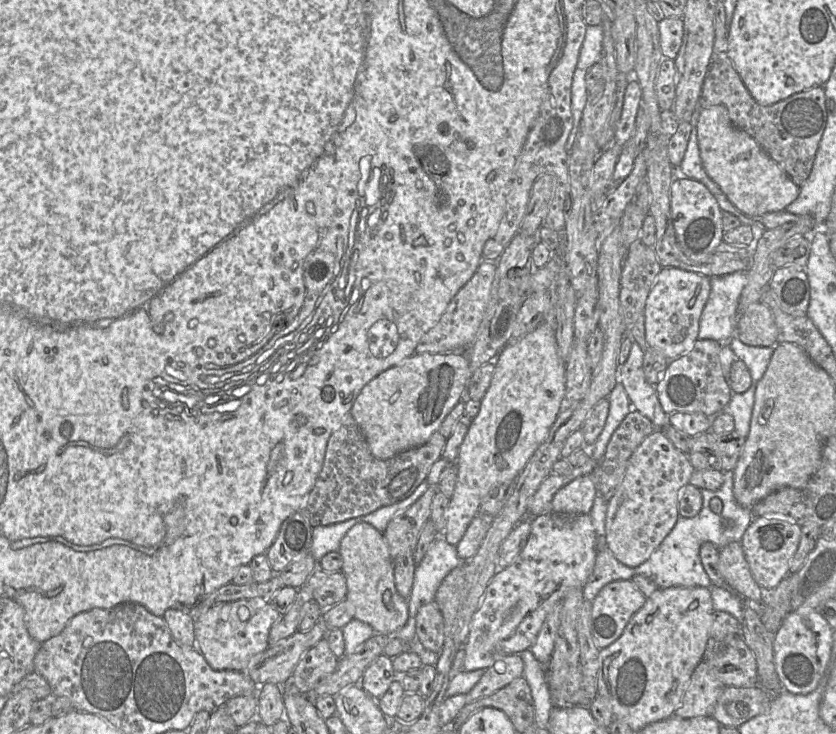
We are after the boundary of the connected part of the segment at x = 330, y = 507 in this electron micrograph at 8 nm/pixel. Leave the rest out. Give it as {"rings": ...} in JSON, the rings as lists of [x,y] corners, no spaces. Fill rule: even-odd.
{"rings":[[[460,401],[452,409],[425,443],[384,460],[372,455],[365,437],[349,413],[327,442],[321,471],[301,510],[302,516],[312,527],[326,526],[364,516],[407,499],[425,481],[432,465],[441,458],[448,438],[465,413],[464,403]]]}

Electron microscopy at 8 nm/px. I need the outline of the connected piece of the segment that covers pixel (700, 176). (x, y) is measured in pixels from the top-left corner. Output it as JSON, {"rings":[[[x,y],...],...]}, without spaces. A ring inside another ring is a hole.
{"rings":[[[698,102],[690,119],[691,133],[688,139],[688,144],[683,160],[681,161],[680,165],[675,169],[680,175],[703,183],[715,197],[722,211],[729,212],[736,216],[740,220],[741,224],[753,226],[755,224],[753,218],[755,218],[756,216],[747,216],[740,210],[735,208],[729,201],[727,196],[720,189],[720,187],[707,175],[706,171],[704,170],[700,158],[696,130],[696,124],[698,121],[700,110],[702,109],[699,106]]]}

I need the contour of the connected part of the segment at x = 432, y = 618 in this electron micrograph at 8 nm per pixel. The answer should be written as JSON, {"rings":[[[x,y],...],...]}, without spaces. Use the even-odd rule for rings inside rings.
{"rings":[[[433,601],[422,605],[415,616],[415,638],[427,650],[439,653],[444,645],[444,618]]]}

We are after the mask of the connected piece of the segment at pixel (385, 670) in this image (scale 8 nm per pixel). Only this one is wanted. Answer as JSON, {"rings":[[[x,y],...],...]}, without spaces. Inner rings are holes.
{"rings":[[[384,654],[378,656],[364,671],[357,683],[375,700],[382,697],[391,683],[398,679],[392,659]]]}

